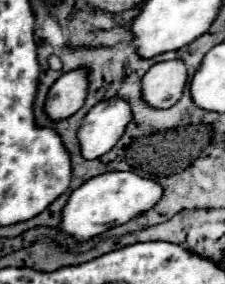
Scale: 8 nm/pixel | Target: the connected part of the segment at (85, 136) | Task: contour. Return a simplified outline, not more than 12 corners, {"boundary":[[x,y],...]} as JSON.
{"boundary":[[118,96],[98,102],[78,130],[82,156],[112,150],[132,116]]}

